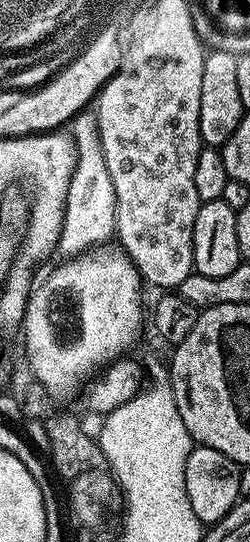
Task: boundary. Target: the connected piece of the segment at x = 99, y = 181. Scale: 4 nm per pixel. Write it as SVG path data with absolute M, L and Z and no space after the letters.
M81 112L70 122L69 132L75 140L77 163L69 183L67 202L64 205L60 238L107 237L115 233L115 192L109 167L105 163L94 112L84 116Z

